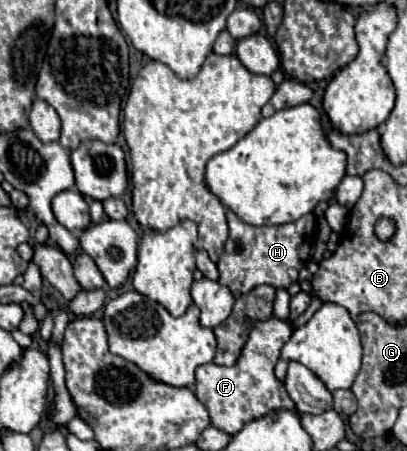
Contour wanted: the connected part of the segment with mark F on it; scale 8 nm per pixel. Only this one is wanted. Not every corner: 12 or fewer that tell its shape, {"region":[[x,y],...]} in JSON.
{"region":[[299,319],[251,323],[233,367],[195,371],[195,395],[229,435],[293,409],[273,367]]}

